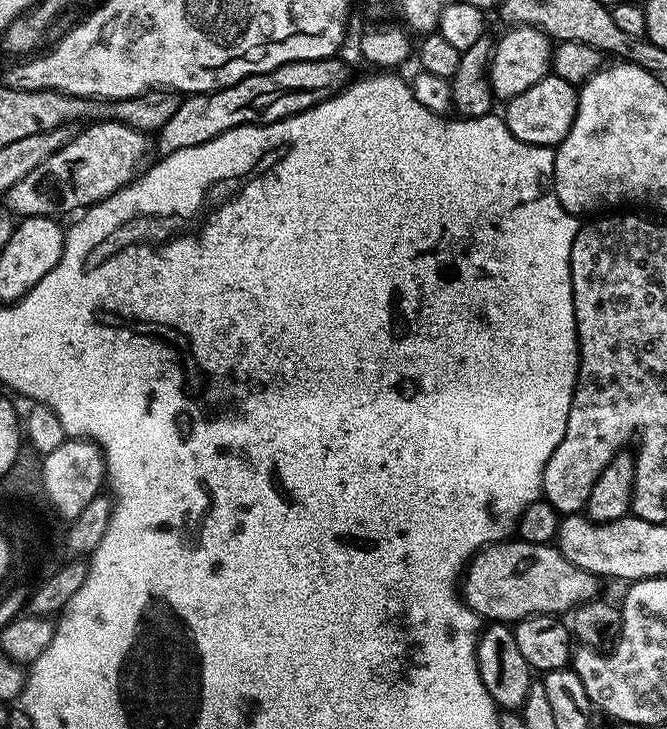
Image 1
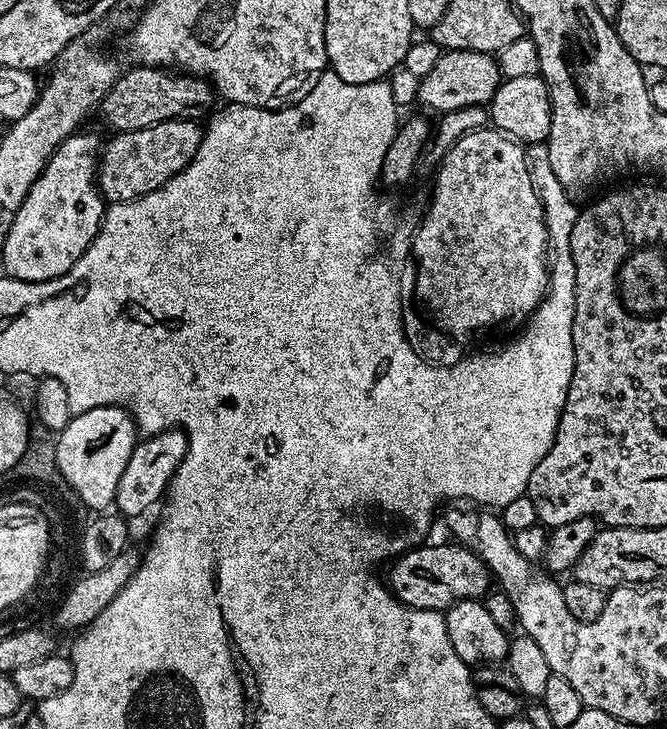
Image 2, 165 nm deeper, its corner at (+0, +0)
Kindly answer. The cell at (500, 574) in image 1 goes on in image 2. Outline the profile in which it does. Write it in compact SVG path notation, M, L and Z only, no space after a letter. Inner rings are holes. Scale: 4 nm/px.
M455 542L412 548L391 561L386 584L393 596L408 608L443 609L458 600L475 600L489 591L490 573L476 553Z

